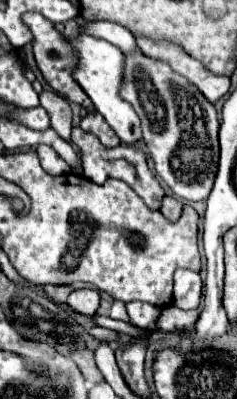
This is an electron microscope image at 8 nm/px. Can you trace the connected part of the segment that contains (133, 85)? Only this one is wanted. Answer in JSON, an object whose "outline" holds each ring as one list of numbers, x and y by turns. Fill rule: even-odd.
{"outline":[[126,55,126,79,122,97,134,105,142,121,142,139,156,163,156,173,166,181,176,197,202,201,210,195,218,169,218,119,214,105,182,75,174,73,166,61,140,55]]}

